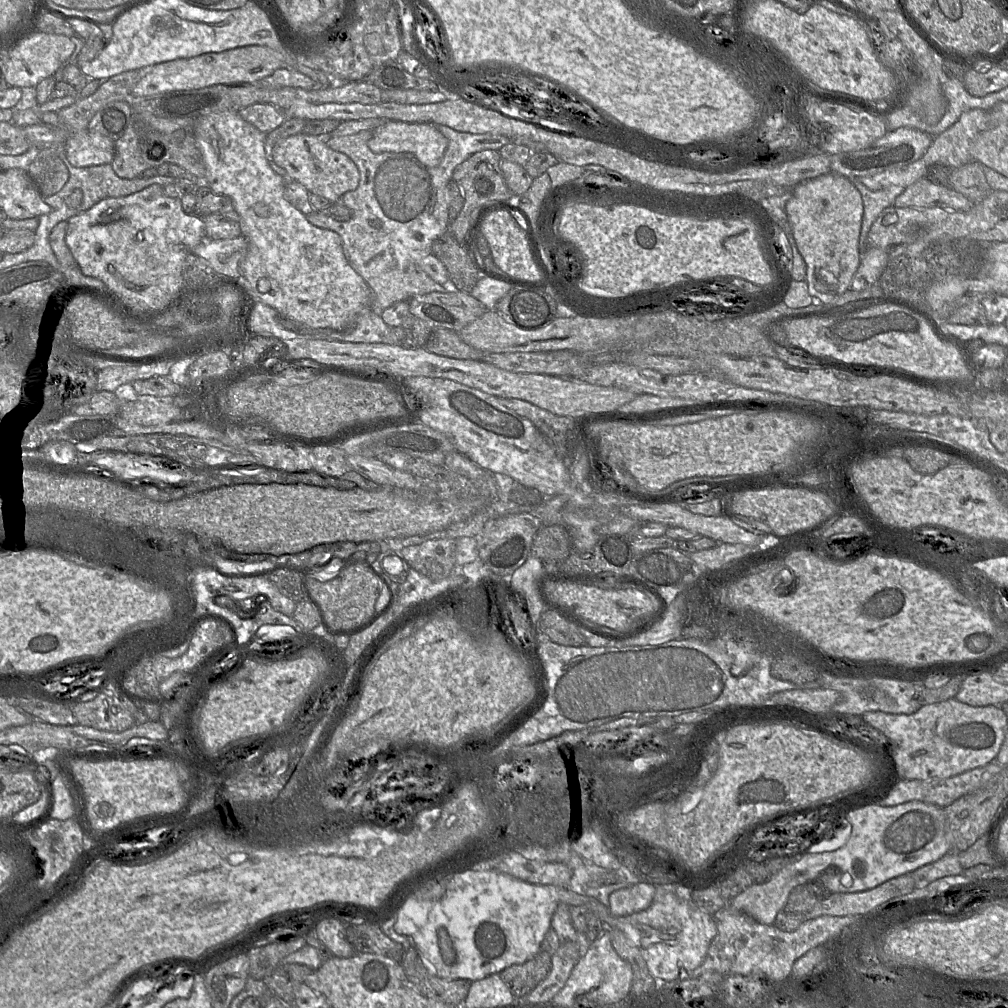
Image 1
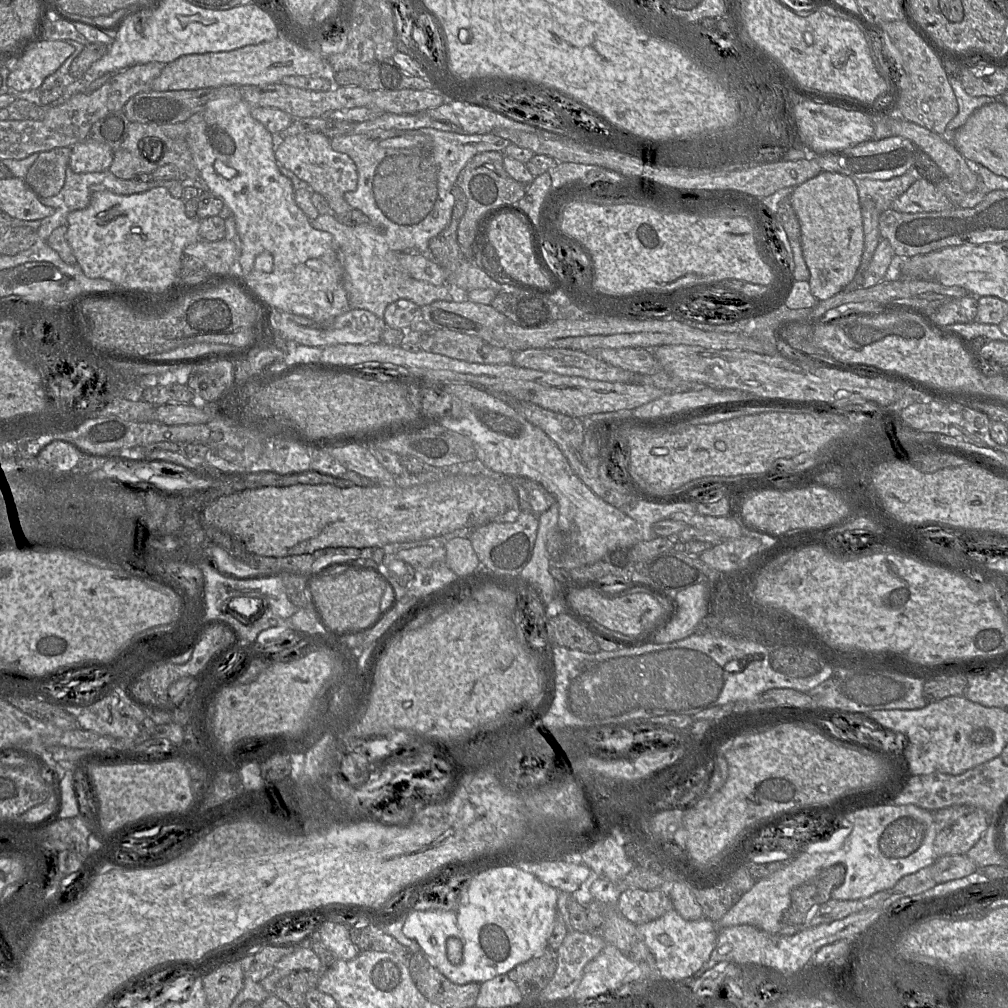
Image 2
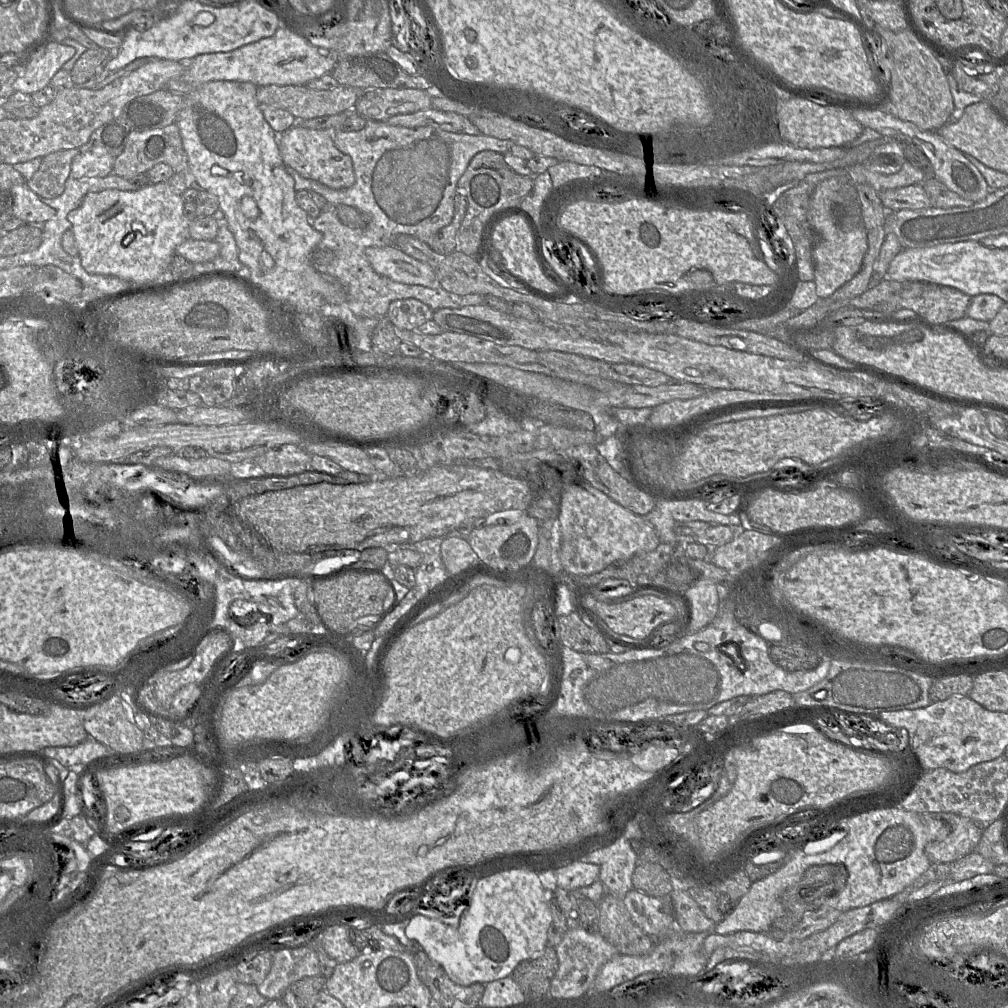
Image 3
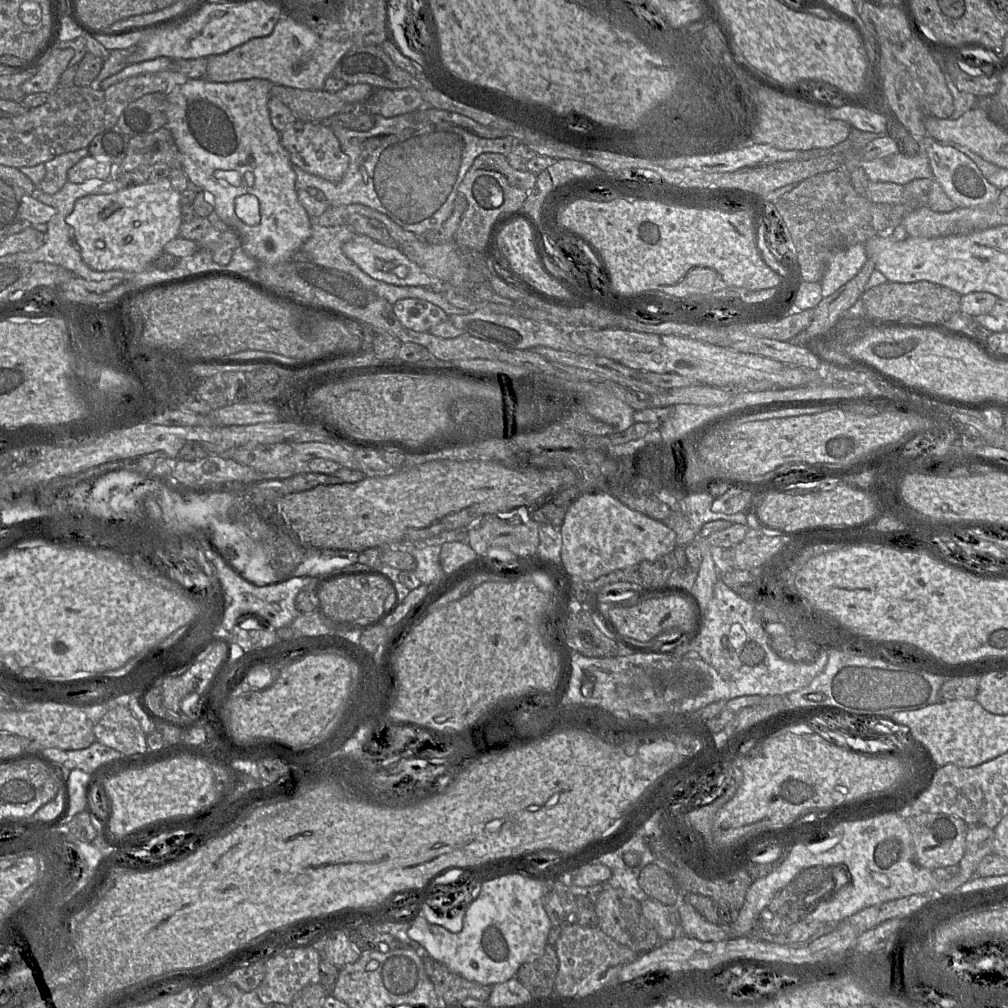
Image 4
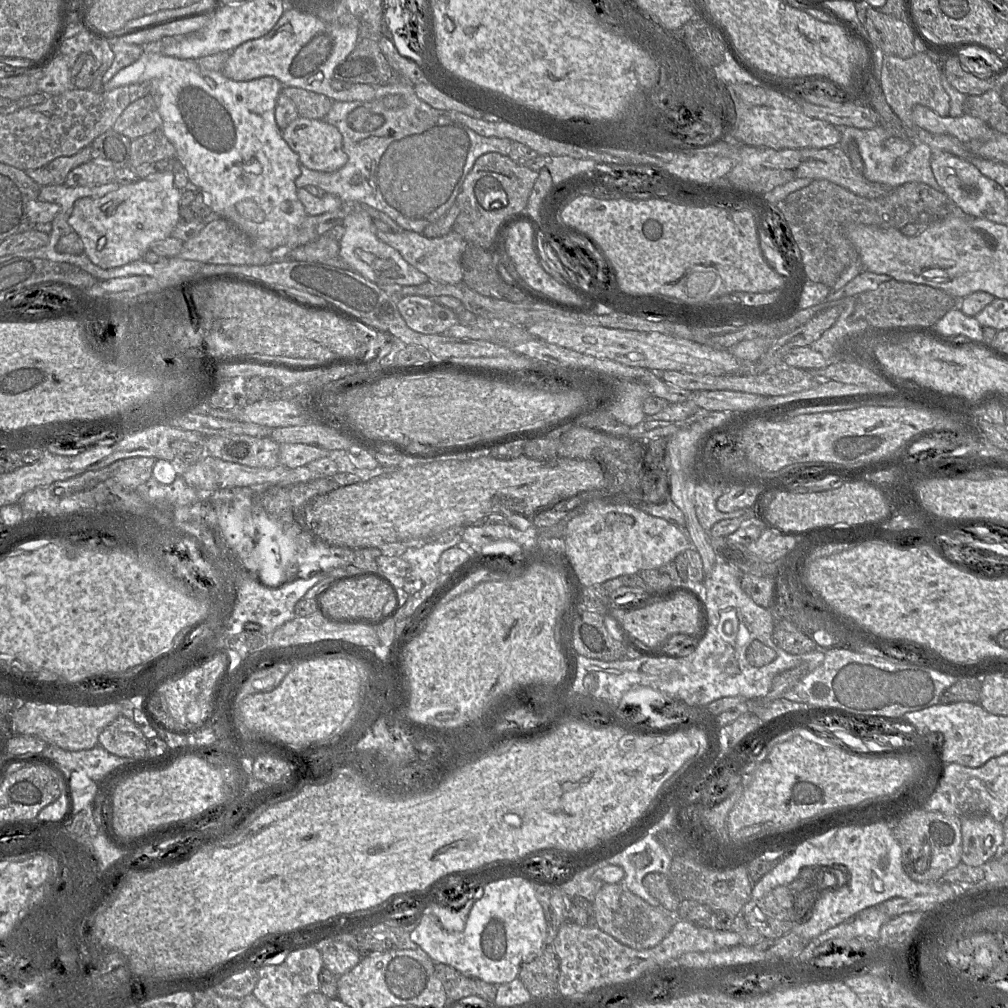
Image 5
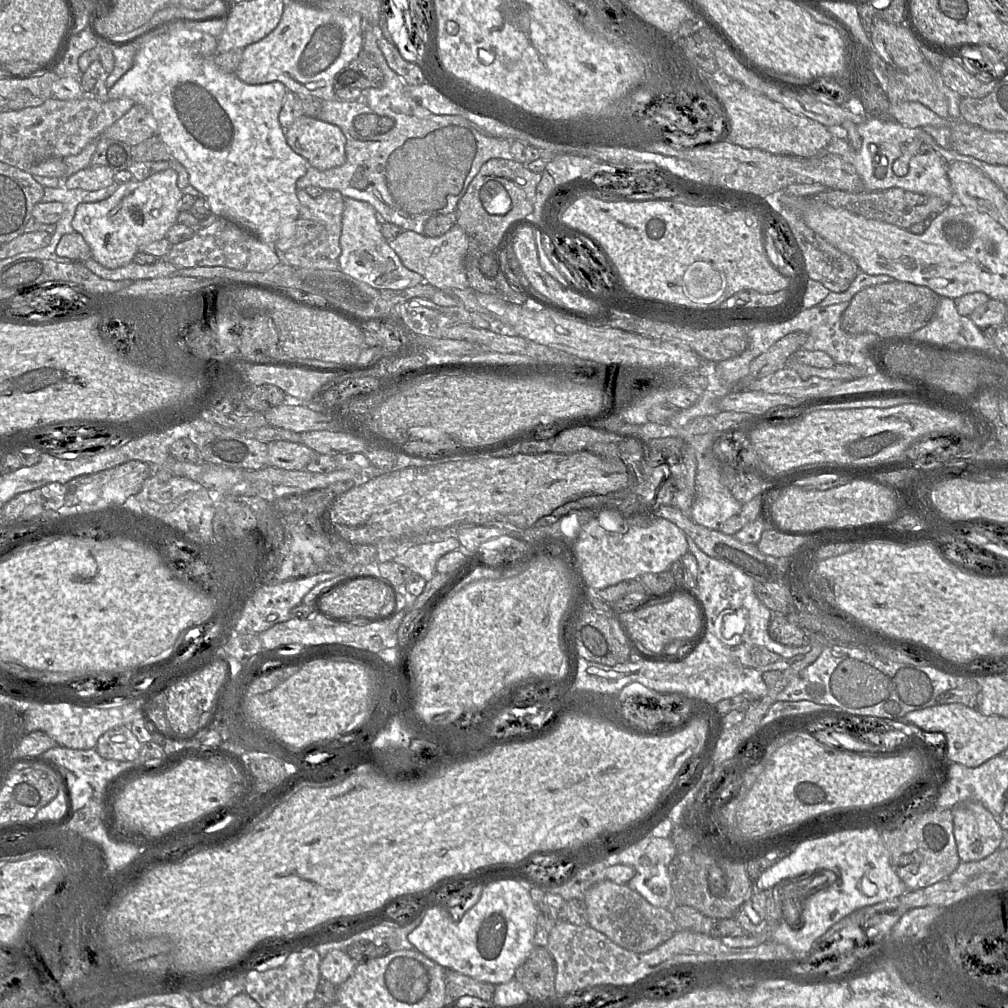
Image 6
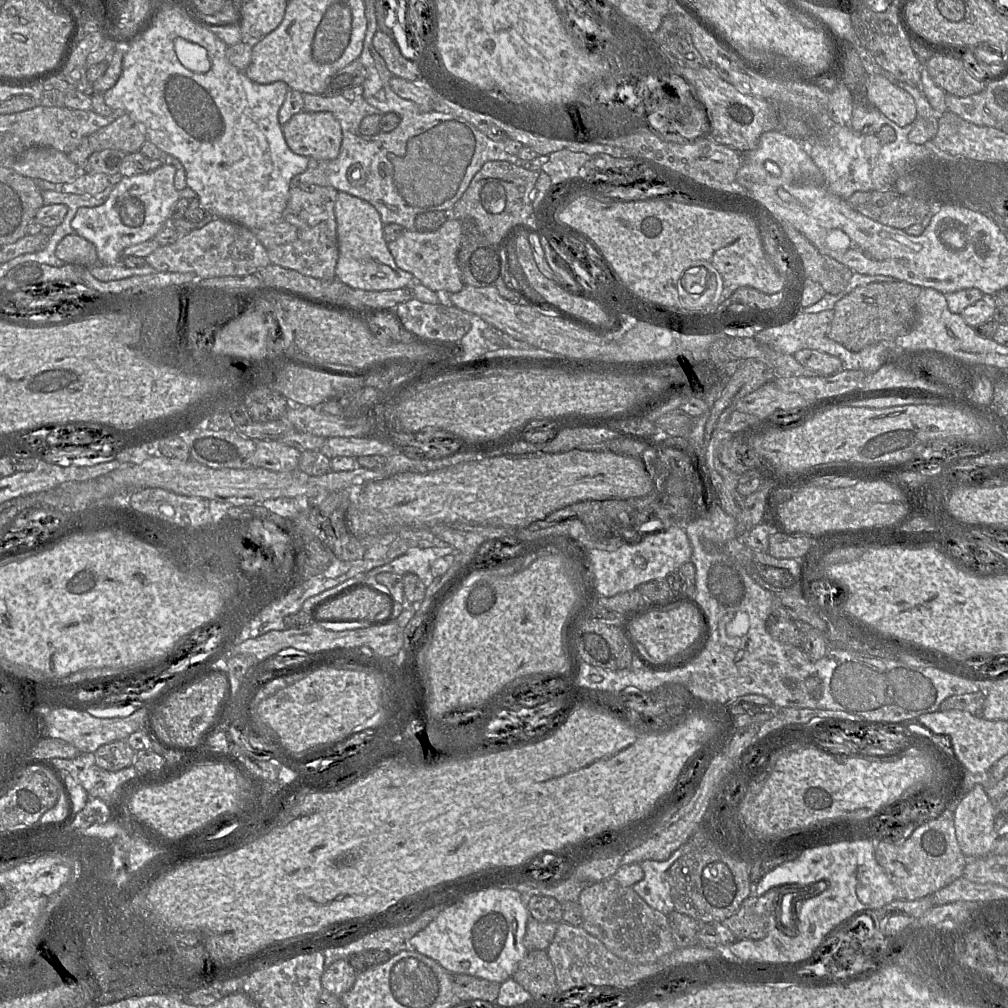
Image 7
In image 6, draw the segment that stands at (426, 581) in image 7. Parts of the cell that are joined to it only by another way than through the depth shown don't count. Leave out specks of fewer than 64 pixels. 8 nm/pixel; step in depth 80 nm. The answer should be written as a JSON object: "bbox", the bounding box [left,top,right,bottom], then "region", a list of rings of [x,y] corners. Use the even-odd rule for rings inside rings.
{"bbox":[393,537,460,581],"region":[[[455,537],[443,541],[420,543],[395,557],[393,561],[406,566],[412,573],[420,575],[426,581],[430,581],[437,573],[436,564],[439,558],[459,547],[460,542]]]}

